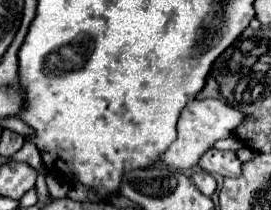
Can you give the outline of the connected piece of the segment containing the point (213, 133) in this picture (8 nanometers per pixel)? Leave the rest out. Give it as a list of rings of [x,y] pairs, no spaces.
[[[195,99],[191,101],[183,111],[181,111],[181,117],[179,117],[179,123],[177,123],[177,139],[169,145],[169,149],[163,153],[163,163],[167,163],[169,167],[177,169],[177,171],[187,171],[187,169],[193,169],[201,155],[211,149],[217,141],[221,139],[227,139],[227,137],[233,137],[235,135],[235,129],[247,119],[247,115],[219,99]]]

